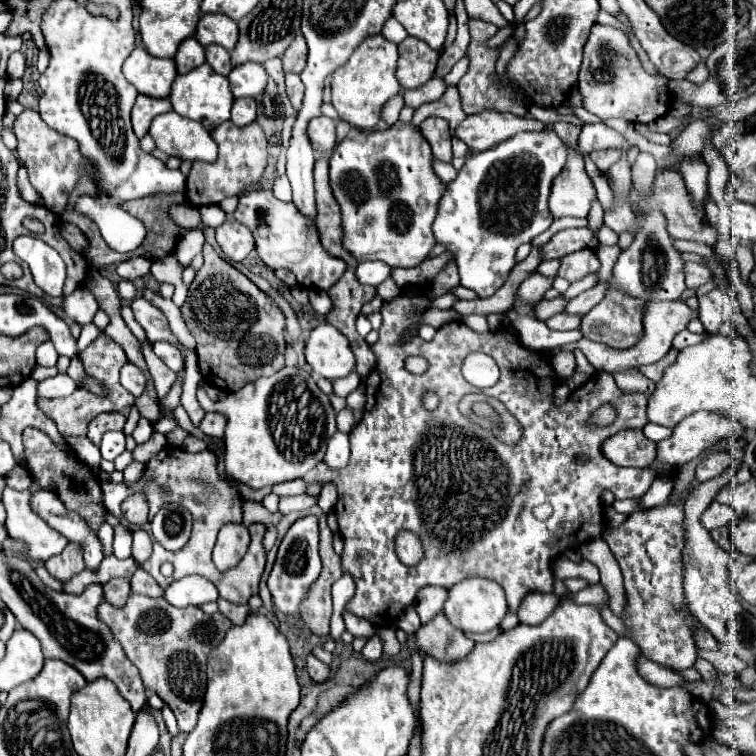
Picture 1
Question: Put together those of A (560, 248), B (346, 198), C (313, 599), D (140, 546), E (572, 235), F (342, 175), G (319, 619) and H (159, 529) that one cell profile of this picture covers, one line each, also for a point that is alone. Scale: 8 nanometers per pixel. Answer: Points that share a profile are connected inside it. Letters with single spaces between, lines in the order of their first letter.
A E
B F
C G
D
H

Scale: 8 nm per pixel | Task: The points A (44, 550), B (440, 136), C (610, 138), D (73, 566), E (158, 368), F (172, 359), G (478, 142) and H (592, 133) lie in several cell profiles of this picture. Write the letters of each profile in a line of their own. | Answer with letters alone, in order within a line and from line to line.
A
B
C H
D
E
F
G

